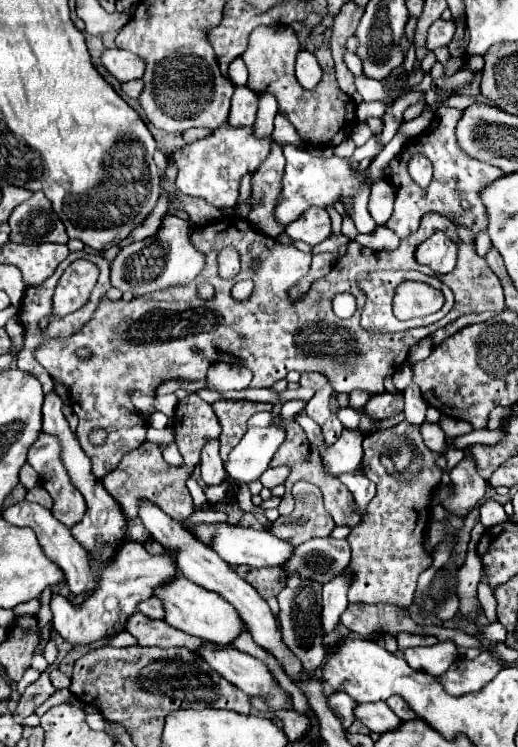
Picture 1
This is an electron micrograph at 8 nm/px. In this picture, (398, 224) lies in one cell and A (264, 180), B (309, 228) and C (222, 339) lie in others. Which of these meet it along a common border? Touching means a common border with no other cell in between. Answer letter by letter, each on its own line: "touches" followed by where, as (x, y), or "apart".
A: apart
B: apart
C: touches (430, 213)

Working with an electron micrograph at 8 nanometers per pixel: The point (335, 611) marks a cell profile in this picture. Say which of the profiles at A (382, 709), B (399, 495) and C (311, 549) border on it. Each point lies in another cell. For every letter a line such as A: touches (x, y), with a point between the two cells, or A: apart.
A: apart
B: touches (350, 584)
C: touches (336, 576)

